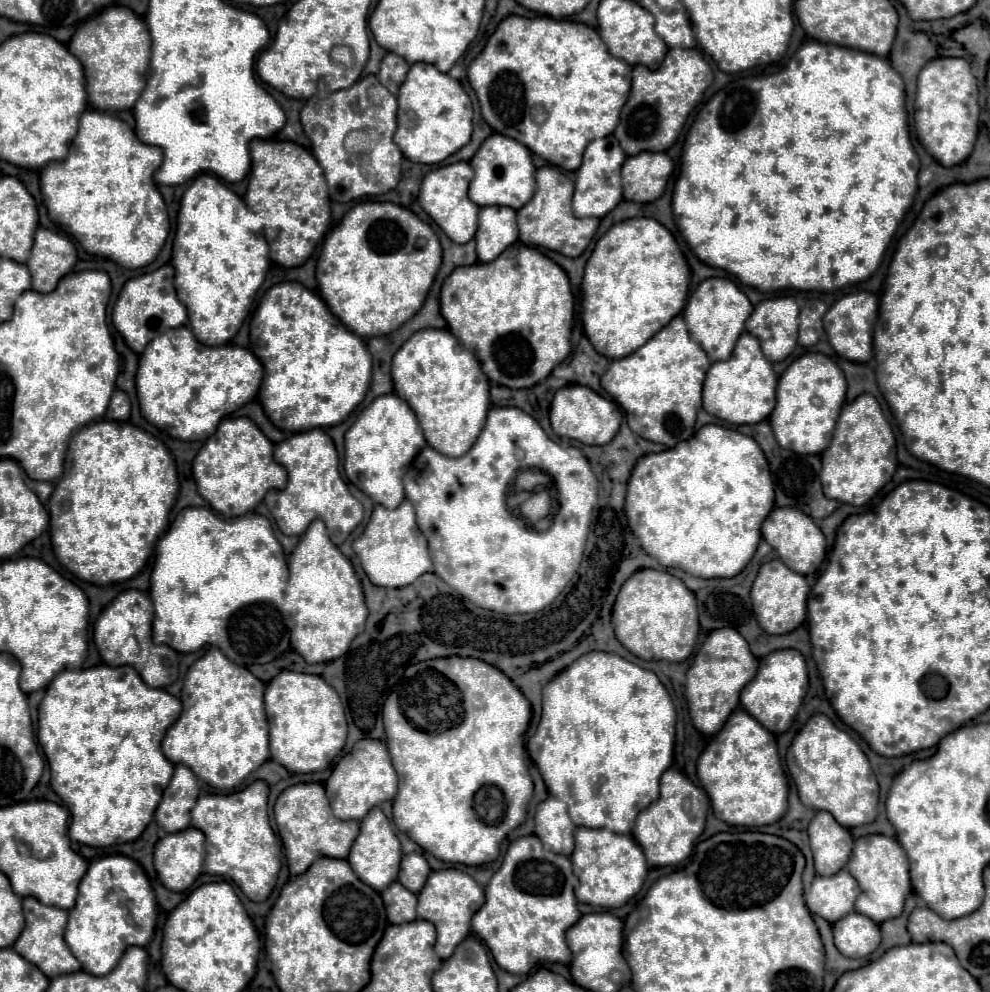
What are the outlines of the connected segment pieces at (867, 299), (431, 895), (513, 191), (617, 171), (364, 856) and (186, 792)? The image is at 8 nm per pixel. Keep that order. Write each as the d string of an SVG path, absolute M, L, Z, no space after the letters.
M857 292L857 294L847 294L839 302L835 302L827 314L823 316L823 326L829 338L829 344L835 348L835 352L851 362L867 362L871 358L871 330L873 322L877 318L877 308L879 308L879 298L871 292Z
M455 868L431 872L425 888L417 894L417 898L419 898L417 918L423 918L423 920L429 920L435 924L435 928L437 928L435 952L443 960L449 958L453 954L453 950L457 948L457 944L461 944L461 940L467 938L467 934L471 930L473 912L477 908L481 908L481 904L485 902L485 894L483 894L481 886L469 874L459 872Z
M491 134L477 154L471 160L471 168L475 172L471 184L469 184L469 198L477 206L509 206L513 210L523 208L535 192L535 166L531 160L529 148L525 148L521 142L501 136L501 134Z
M605 136L593 140L583 156L583 164L577 170L575 178L575 196L573 196L573 212L577 218L603 218L609 214L621 200L621 164L625 162L625 152L617 144L615 136Z
M373 808L365 816L365 820L361 820L361 832L359 832L357 840L353 842L353 848L349 854L351 868L357 872L357 876L361 876L361 880L365 880L365 884L369 884L373 890L381 892L397 878L401 856L403 856L403 852L401 852L399 838L393 832L387 816L383 814L381 808Z
M183 764L175 766L175 774L163 792L163 800L155 810L155 820L167 832L181 832L191 822L191 808L199 798L199 780Z

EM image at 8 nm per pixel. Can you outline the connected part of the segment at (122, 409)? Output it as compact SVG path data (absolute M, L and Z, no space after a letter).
M116 389L107 408L107 420L127 420L131 412L129 398L123 390Z

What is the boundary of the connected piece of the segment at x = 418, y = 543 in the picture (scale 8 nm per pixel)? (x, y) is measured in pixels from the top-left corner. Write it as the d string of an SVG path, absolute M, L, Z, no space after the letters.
M403 500L395 510L375 506L363 536L353 542L353 552L357 554L371 584L379 588L405 588L425 572L433 572L433 562L427 552L427 540L415 524L415 508L409 500Z

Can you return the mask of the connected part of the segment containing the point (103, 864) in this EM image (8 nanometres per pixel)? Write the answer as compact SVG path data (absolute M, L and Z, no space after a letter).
M109 855L93 860L79 884L77 906L69 912L67 946L83 964L85 972L105 976L117 966L125 948L147 946L151 942L157 920L155 906L155 896L145 872L133 859L124 855Z

